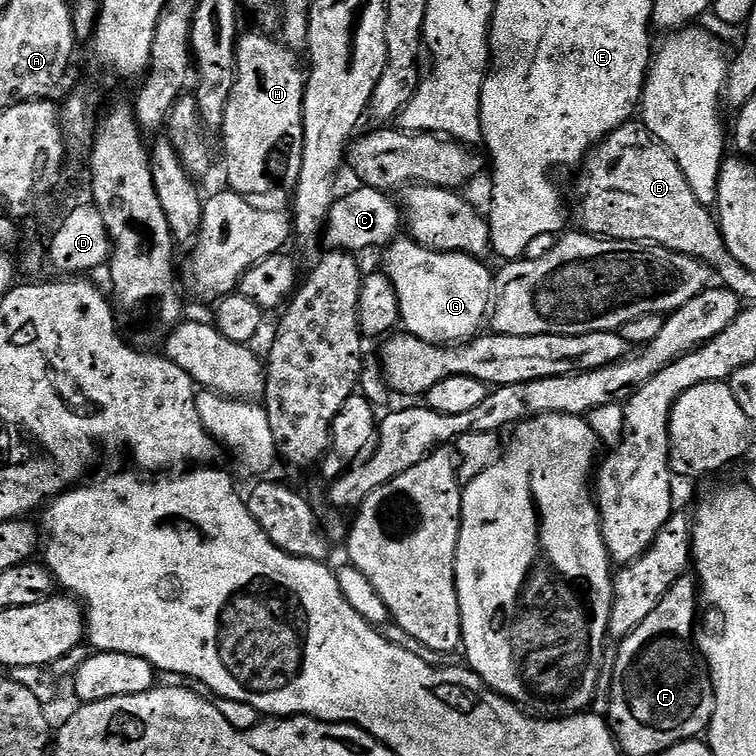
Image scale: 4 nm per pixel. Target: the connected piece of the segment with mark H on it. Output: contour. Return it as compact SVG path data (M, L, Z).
M248 32L245 36L243 33L236 42L236 81L224 107L222 131L224 131L224 164L228 167L227 187L245 198L264 196L271 190L272 176L268 173L268 163L271 162L276 148L282 147L283 144L292 144L284 152L285 178L290 182L296 182L302 170L306 72L305 69L300 69L299 58L292 53L295 51L287 43L277 40L271 40L260 32Z

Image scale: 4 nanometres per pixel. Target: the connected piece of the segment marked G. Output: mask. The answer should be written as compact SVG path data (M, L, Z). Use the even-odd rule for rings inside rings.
M411 238L393 240L383 256L383 271L400 293L402 324L403 327L408 327L405 329L411 335L429 340L432 344L451 344L453 346L481 335L483 328L480 327L483 326L487 316L489 319L490 309L494 304L494 272L484 265L483 259L467 256L461 252L439 252L424 248L417 240Z

